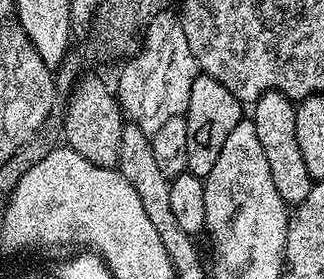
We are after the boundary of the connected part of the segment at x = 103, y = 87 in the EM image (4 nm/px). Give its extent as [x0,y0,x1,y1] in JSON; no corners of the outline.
[62,76,126,168]

